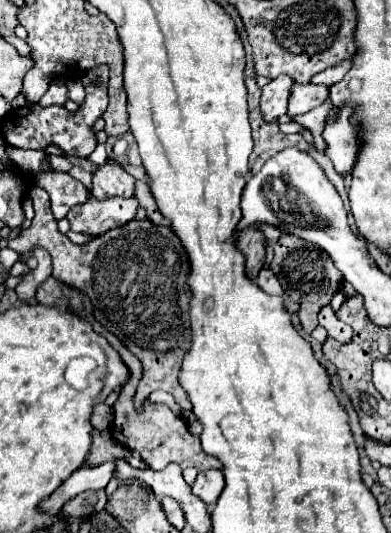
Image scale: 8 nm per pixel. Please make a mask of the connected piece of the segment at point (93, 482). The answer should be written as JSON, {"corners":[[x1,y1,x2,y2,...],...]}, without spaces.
{"corners":[[101,463,101,465,97,465,97,467,81,467,81,469,77,469,77,471,65,481,65,485,61,485,61,489,57,489,57,493,53,493,53,497,49,497,49,499,45,499,45,501,41,503,41,509,43,509,43,511,59,513,61,507,63,507,69,499,77,497,79,493,83,493,83,491,87,491,87,489,93,489,93,491,105,489,107,483,113,479,115,469,117,469,117,467,115,467,113,463]]}

